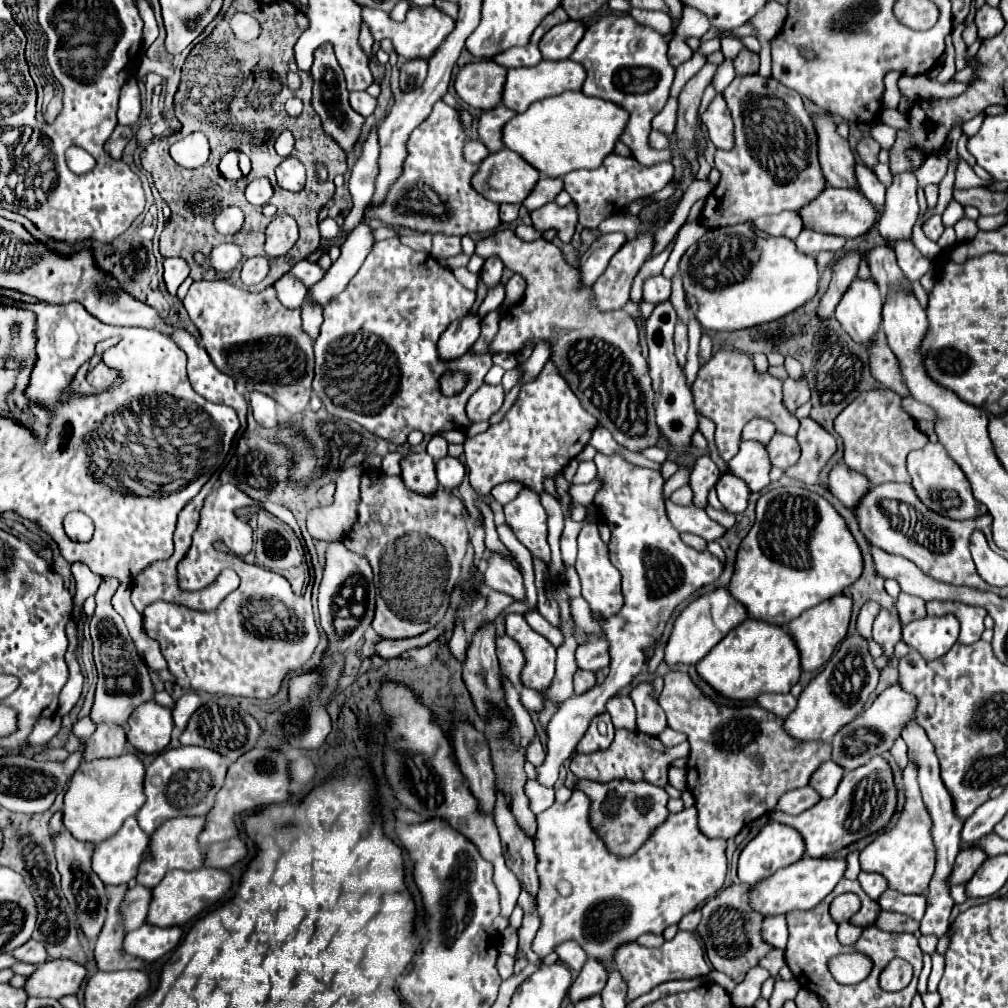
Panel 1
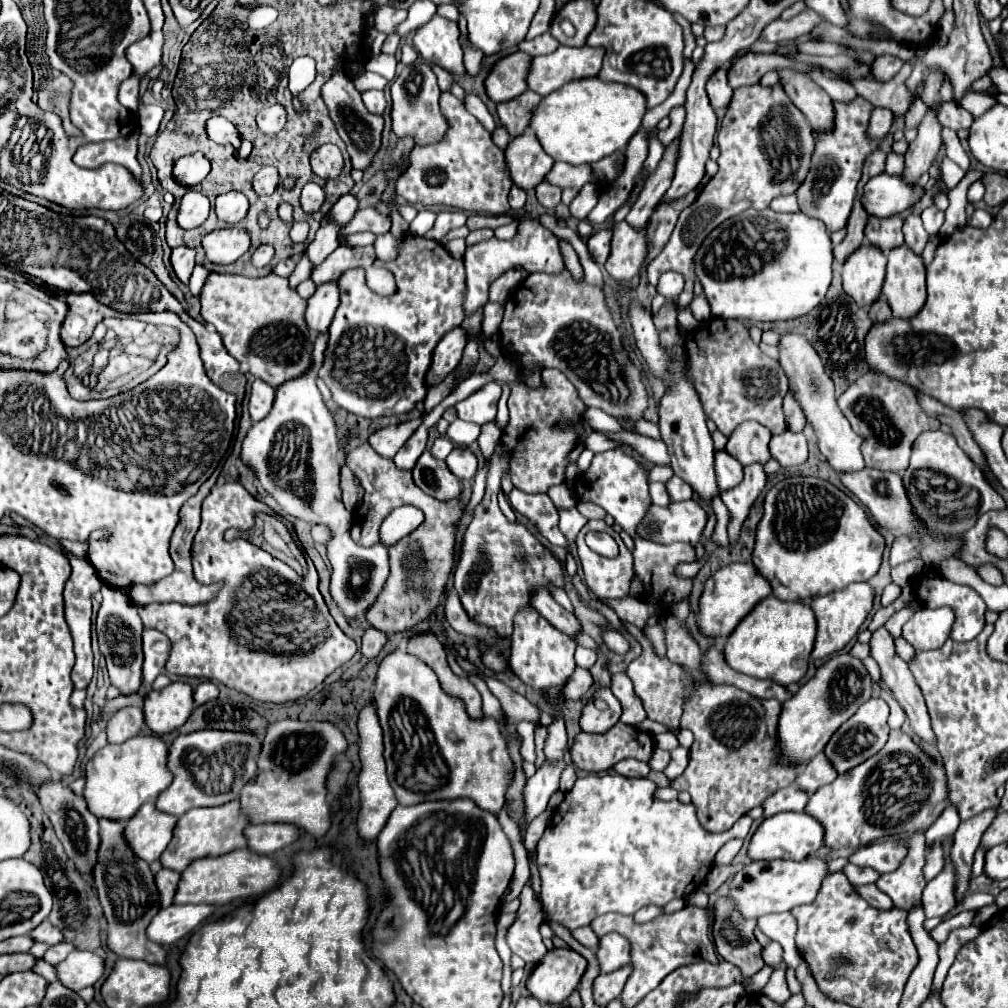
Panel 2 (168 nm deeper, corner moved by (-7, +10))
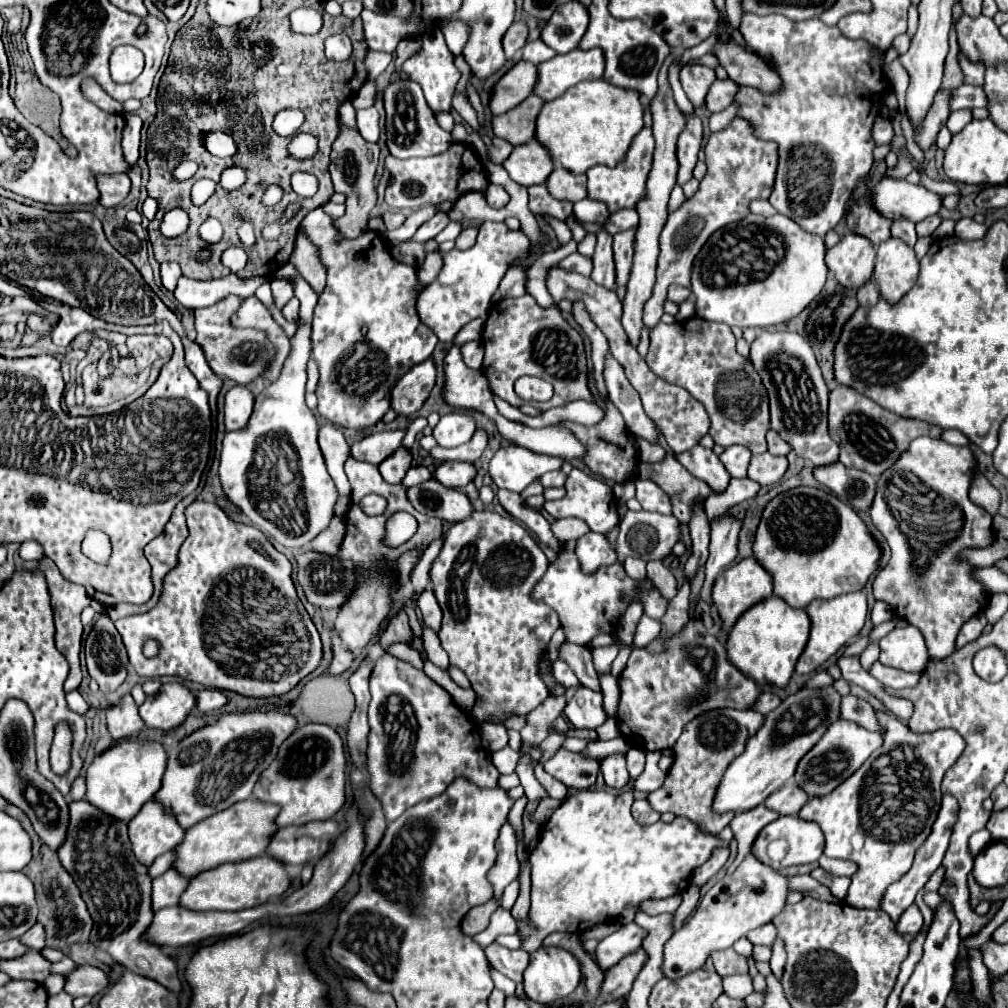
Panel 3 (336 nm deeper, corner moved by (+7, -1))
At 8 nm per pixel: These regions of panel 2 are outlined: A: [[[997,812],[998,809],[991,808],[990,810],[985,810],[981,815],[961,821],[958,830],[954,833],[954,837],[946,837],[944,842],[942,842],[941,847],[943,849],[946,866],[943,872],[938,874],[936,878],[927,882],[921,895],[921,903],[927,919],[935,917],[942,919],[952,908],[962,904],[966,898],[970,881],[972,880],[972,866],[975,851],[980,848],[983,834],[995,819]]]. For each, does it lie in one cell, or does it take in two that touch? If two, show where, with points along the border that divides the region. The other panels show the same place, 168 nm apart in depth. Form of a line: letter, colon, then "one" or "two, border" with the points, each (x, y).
A: two, border (954, 837), (950, 845), (949, 858), (954, 874), (955, 906)

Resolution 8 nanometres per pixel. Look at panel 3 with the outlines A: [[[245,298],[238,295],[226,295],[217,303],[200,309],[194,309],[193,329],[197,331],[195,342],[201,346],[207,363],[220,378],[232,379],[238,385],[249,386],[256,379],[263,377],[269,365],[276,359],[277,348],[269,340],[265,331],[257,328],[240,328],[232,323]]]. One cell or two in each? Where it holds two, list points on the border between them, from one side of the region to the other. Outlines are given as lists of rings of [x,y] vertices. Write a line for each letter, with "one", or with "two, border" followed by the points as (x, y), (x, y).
A: one

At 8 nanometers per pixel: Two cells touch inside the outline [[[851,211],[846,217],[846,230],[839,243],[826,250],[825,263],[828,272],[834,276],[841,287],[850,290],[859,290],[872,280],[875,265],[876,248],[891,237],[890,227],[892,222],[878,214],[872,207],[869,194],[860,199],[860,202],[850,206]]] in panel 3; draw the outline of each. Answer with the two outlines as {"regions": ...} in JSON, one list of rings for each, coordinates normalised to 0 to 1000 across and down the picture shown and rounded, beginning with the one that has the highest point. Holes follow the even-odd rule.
{"regions":[[[[862,192],[853,197],[853,200],[843,204],[844,209],[839,215],[839,228],[847,233],[860,236],[867,245],[884,235],[883,225],[885,220],[871,212],[865,205]]],[[[838,230],[832,241],[819,248],[821,270],[834,285],[852,288],[865,278],[869,245],[860,236]]]]}

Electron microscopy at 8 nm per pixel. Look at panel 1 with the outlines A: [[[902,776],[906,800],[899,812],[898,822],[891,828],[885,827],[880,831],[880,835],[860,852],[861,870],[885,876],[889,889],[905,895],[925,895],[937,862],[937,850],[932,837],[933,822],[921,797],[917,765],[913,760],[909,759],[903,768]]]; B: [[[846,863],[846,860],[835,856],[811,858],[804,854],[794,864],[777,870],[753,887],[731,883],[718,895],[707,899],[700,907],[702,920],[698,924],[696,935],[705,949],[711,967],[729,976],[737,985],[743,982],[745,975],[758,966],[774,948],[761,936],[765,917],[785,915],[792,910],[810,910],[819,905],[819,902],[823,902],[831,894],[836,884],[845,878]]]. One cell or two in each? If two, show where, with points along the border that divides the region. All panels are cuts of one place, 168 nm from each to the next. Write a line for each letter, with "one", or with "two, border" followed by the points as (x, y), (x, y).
A: one
B: two, border (752, 887), (749, 892), (749, 903), (757, 912), (765, 916)

